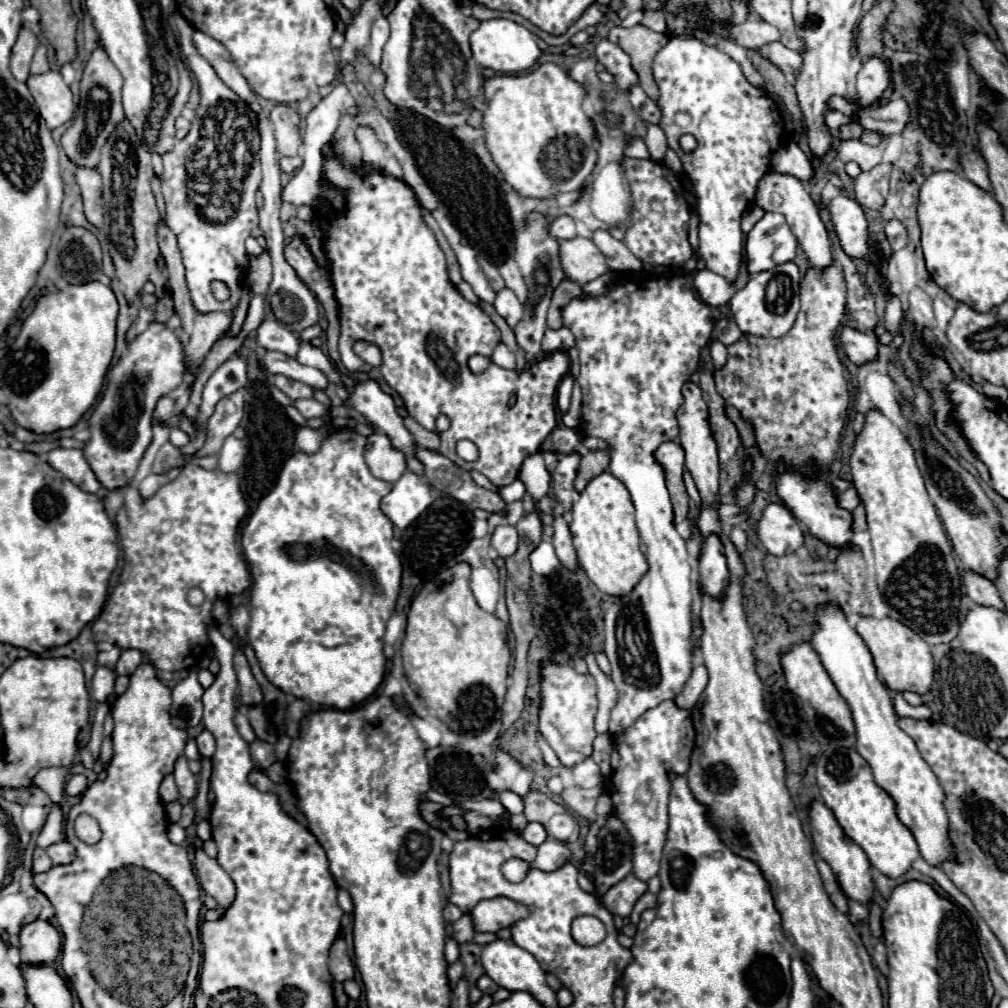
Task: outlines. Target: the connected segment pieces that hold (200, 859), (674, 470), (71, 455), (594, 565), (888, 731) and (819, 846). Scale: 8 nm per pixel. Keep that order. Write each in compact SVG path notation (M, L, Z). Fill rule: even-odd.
M196 853L194 867L196 867L196 877L202 889L208 895L212 895L222 909L226 909L234 901L234 895L236 895L234 881L230 879L230 875L218 865L216 859L208 857L206 853Z
M678 441L662 443L654 457L658 457L658 463L662 469L666 469L666 487L674 505L674 523L682 523L688 515L688 495L682 481L682 469L684 469L684 451L678 445Z
M52 449L48 453L48 463L58 469L64 477L74 481L80 489L86 489L88 493L98 493L102 489L100 481L92 473L90 465L84 459L84 453L80 449Z
M610 471L594 477L582 491L580 499L572 505L570 533L582 569L586 571L588 579L606 595L624 597L648 571L646 555L640 551L634 503L630 501L628 489Z
M824 607L816 613L818 629L812 637L812 647L822 659L828 675L838 687L840 695L848 701L856 723L856 751L870 763L876 783L894 799L896 815L906 825L926 863L940 867L954 857L954 847L948 835L948 813L944 809L944 789L930 769L930 765L918 753L914 741L898 727L898 715L892 705L888 687L878 681L872 653L862 637L848 625L844 613L838 607Z
M814 803L810 809L810 821L812 821L814 851L832 867L842 891L846 893L846 897L850 897L850 913L848 913L850 921L852 923L868 921L868 905L874 897L874 883L872 883L872 873L870 873L870 863L866 853L862 853L862 847L854 845L854 841L850 841L842 833L842 827L838 825L838 821L834 821L834 815L830 813L830 809L826 809L826 805Z

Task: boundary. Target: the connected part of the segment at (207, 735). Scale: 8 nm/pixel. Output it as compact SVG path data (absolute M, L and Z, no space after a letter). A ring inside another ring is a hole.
M204 729L204 731L196 737L196 743L198 743L198 751L200 751L200 755L204 755L204 757L212 757L212 753L214 753L214 737L212 737L210 731Z

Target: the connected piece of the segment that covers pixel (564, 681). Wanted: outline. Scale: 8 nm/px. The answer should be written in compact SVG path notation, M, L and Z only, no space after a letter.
M552 659L540 661L540 713L538 727L542 737L556 751L558 759L566 767L574 767L592 755L592 741L596 737L594 715L598 709L596 681L590 673L576 673L572 665L562 665Z

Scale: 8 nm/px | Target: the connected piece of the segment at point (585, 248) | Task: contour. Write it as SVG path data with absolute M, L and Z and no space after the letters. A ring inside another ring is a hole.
M580 237L560 241L560 263L568 279L576 281L578 285L586 285L588 281L610 271L600 249L590 239Z

